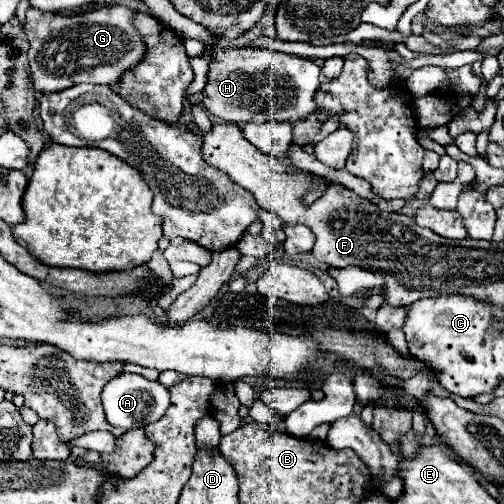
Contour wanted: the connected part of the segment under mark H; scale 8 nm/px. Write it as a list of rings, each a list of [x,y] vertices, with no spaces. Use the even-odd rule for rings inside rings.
[[[230,46],[212,48],[206,86],[202,90],[204,108],[228,124],[248,122],[298,122],[316,110],[314,94],[320,86],[320,68],[310,58],[282,54],[270,48]]]

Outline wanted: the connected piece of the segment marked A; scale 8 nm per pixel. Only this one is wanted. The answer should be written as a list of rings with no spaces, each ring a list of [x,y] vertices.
[[[120,374],[104,386],[102,404],[104,404],[106,418],[112,426],[132,430],[132,428],[144,428],[144,426],[160,420],[160,416],[164,416],[164,410],[168,408],[170,400],[168,400],[168,390],[160,382],[150,382],[138,374]]]

